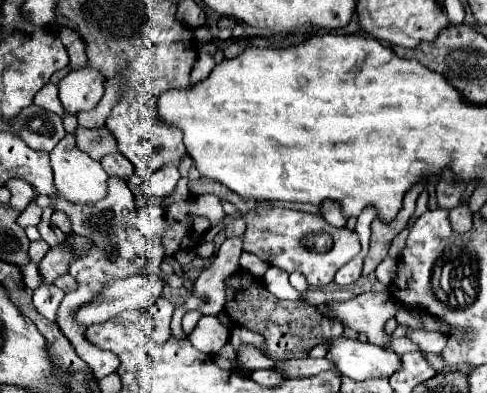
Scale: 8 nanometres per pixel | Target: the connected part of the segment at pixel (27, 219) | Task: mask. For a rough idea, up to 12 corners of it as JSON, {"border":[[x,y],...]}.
{"border":[[37,196],[19,216],[23,228],[37,226],[43,210],[37,206]]}

